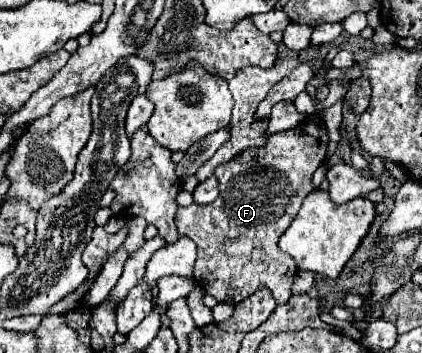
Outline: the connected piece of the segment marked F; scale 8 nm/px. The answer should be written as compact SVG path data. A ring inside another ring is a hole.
M306 118L296 128L272 134L268 146L262 148L262 152L240 152L234 160L220 164L214 170L214 176L220 182L220 194L212 204L206 206L190 204L186 208L178 208L176 212L178 236L188 236L190 240L196 242L198 248L194 280L200 288L212 294L218 302L226 304L238 304L260 288L268 288L276 304L288 302L292 280L296 276L296 264L292 256L280 252L278 240L298 214L306 194L312 192L312 174L326 158L326 150L328 150L326 124L322 122L322 118Z

